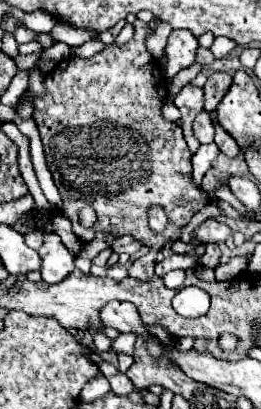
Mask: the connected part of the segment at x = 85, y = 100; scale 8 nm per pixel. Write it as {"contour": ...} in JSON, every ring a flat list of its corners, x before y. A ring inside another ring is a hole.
{"contour":[[136,19,136,33,128,45,106,45,90,59,72,55,60,61,44,79,46,95,34,97,34,121,42,137,48,169,64,199,62,213,72,221,72,231,82,241,92,241,98,231,112,231,116,235,132,235,158,251,168,239,180,239,180,227,186,225,192,215,214,203,214,197,192,179,192,153,184,141,182,129,166,121,160,113,168,89,158,61,146,47,148,35,152,35,152,29],[88,205,96,211,96,223,90,229,82,227,78,217,80,209],[152,205,160,205,170,219,164,233,158,235,148,229,148,209]]}

